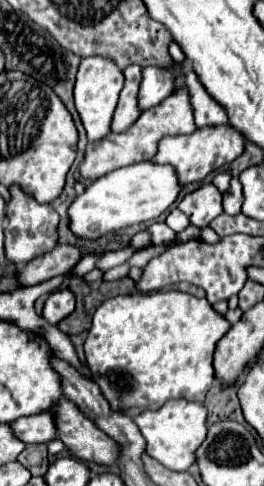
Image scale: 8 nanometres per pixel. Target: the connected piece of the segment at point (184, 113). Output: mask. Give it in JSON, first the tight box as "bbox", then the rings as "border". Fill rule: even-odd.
{"bbox":[80,86,196,180],"border":[[[182,86],[182,90],[176,90],[172,96],[168,96],[164,102],[160,102],[156,108],[150,108],[150,110],[142,112],[140,118],[126,132],[108,134],[106,138],[102,138],[98,142],[88,144],[84,162],[80,166],[80,174],[82,174],[82,178],[96,180],[96,178],[100,178],[104,174],[110,174],[112,170],[118,170],[122,166],[142,162],[142,160],[152,160],[156,150],[158,150],[158,142],[164,136],[192,134],[192,130],[196,130],[194,116],[192,116],[192,110],[190,110],[190,100],[188,100],[188,94],[186,94],[186,86]]]}

